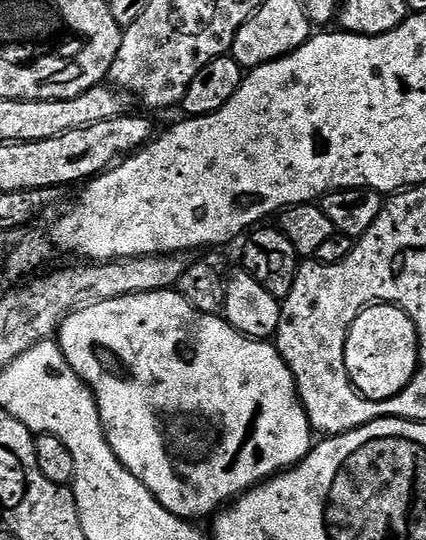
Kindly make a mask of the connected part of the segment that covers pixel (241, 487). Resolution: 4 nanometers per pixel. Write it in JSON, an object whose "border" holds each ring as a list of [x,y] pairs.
{"border":[[[164,289],[163,291],[155,291],[154,293],[140,293],[139,295],[127,295],[123,299],[107,299],[107,303],[95,303],[94,305],[85,305],[82,309],[76,309],[66,321],[62,321],[59,330],[59,344],[63,355],[67,359],[67,363],[71,363],[73,370],[81,376],[82,381],[88,385],[89,390],[93,392],[93,398],[97,401],[97,410],[101,416],[101,426],[105,428],[105,437],[109,441],[111,451],[115,451],[115,455],[123,463],[123,467],[127,467],[127,471],[131,471],[131,475],[135,475],[135,479],[139,479],[139,483],[143,483],[143,487],[147,487],[147,491],[151,491],[151,495],[159,504],[167,511],[171,511],[176,517],[186,519],[197,519],[193,517],[209,517],[212,518],[218,511],[226,508],[230,503],[237,500],[243,493],[248,493],[263,481],[276,477],[279,473],[284,473],[286,469],[300,463],[303,458],[309,454],[310,449],[315,444],[315,433],[310,428],[308,415],[301,404],[298,397],[297,385],[294,381],[291,371],[288,369],[287,363],[281,358],[280,351],[277,346],[269,341],[255,341],[252,337],[245,337],[239,331],[235,331],[235,327],[231,327],[224,316],[215,313],[204,313],[195,307],[191,307],[191,303],[187,303],[187,299],[183,299],[183,295],[173,289]]]}

